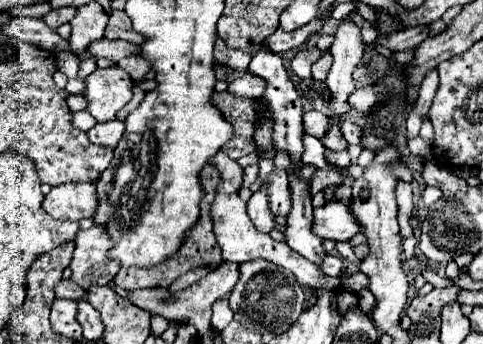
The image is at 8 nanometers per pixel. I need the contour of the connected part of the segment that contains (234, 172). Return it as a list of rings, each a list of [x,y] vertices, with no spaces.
[[[219,151],[215,157],[209,159],[209,163],[213,167],[217,167],[217,171],[221,175],[217,195],[211,203],[211,219],[213,219],[213,233],[215,233],[215,239],[221,247],[223,261],[245,263],[245,261],[253,261],[253,259],[265,259],[273,265],[289,269],[297,277],[297,283],[301,287],[315,289],[315,287],[319,287],[319,283],[327,283],[327,287],[331,287],[331,291],[335,291],[335,287],[341,285],[341,279],[331,279],[319,267],[311,267],[311,263],[307,263],[307,259],[303,259],[299,253],[291,251],[283,241],[273,241],[267,233],[257,231],[257,227],[253,225],[249,215],[247,215],[246,203],[238,195],[241,181],[243,181],[243,167],[237,161],[229,159],[223,151]]]

